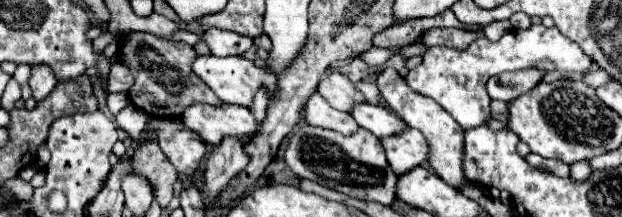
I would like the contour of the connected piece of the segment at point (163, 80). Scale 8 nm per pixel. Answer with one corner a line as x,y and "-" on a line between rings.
146,32
128,34
122,40
124,48
120,50
120,58
136,78
134,86
128,90
134,106
156,118
180,118
188,106
198,102
220,106
216,94
192,72
192,58
196,58
196,52
188,44
166,42
164,38

